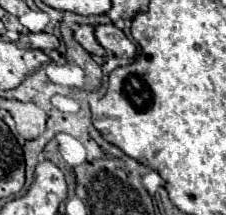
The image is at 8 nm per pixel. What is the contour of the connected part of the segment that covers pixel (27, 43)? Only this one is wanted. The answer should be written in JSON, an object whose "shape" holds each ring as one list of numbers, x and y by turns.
{"shape":[[27,33,27,35,21,35,17,45,21,47,29,47,29,49,45,49,45,51,51,51,51,49,57,49,59,47,59,39,51,33]]}

